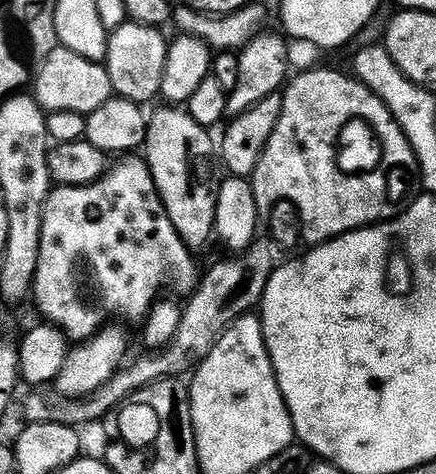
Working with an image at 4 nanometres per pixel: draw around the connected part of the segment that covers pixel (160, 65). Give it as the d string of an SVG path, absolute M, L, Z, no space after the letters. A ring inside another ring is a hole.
M129 21L109 32L104 66L117 98L127 99L139 105L147 105L146 103L152 102L154 98L159 98L168 46L168 39L162 34L157 28Z

